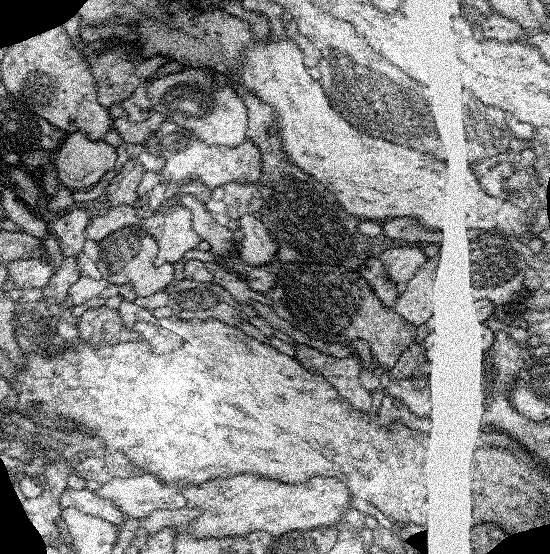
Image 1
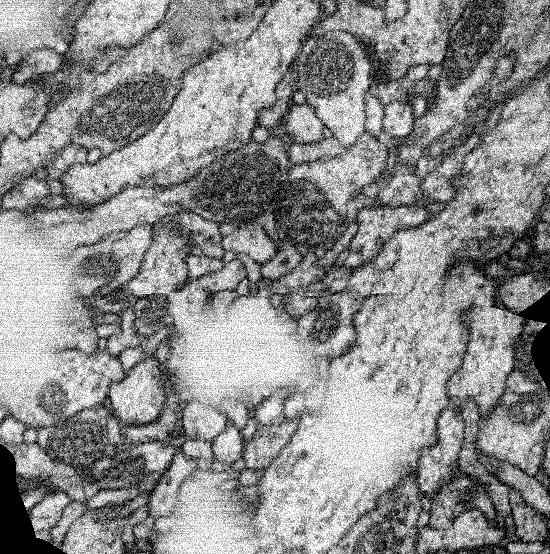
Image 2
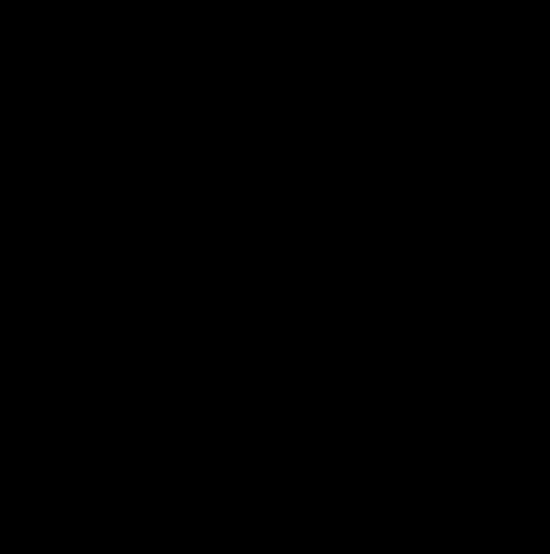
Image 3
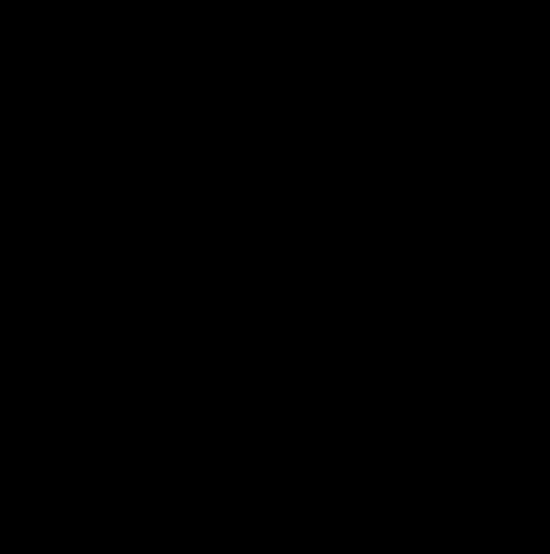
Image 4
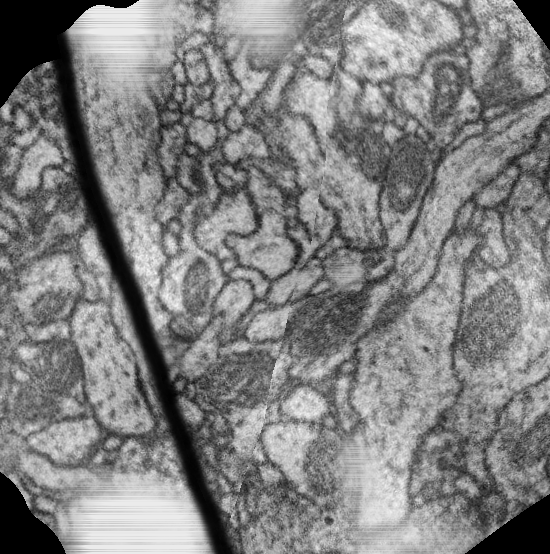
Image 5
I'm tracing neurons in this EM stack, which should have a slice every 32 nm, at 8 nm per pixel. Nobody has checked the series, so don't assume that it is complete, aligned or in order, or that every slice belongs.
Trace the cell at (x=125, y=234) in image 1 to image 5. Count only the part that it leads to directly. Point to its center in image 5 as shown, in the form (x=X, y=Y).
(x=234, y=214)

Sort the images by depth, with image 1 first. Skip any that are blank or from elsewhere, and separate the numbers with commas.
1, 2, 5

